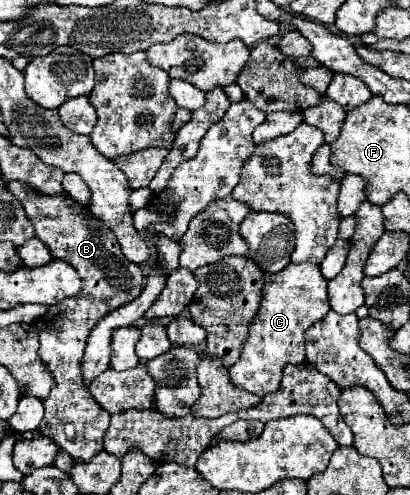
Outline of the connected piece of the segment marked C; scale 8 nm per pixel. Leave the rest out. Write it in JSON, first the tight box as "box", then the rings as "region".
{"box":[228,263,330,397],"region":[[[290,263],[284,271],[266,275],[260,311],[252,321],[248,343],[244,345],[240,359],[228,369],[232,385],[250,391],[256,397],[264,397],[280,387],[282,369],[288,363],[298,365],[306,361],[304,331],[330,311],[326,285],[328,281],[314,263]]]}

